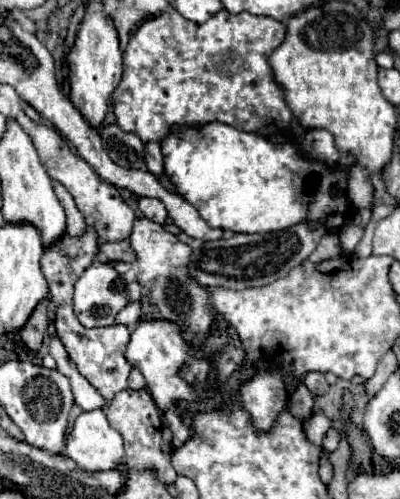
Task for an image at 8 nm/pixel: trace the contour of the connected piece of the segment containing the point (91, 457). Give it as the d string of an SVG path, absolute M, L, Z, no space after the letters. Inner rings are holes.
M96 408L90 412L82 412L74 420L74 428L70 432L64 454L84 470L112 470L118 468L118 464L124 460L124 442L122 436L108 424L104 410Z

